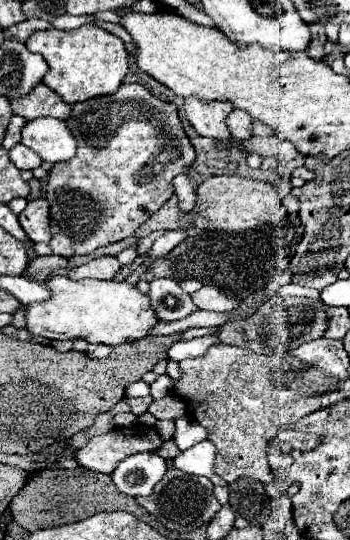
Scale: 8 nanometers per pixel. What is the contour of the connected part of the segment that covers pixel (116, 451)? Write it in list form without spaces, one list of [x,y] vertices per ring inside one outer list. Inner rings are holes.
[[[126,426],[112,432],[94,436],[76,452],[76,460],[82,468],[112,474],[120,460],[136,452],[152,452],[162,446],[162,438],[156,428],[150,426]]]

